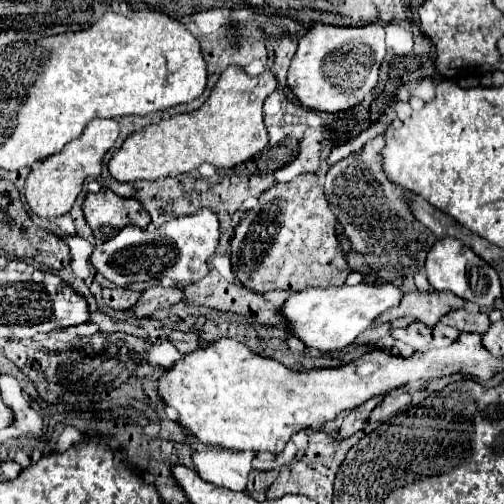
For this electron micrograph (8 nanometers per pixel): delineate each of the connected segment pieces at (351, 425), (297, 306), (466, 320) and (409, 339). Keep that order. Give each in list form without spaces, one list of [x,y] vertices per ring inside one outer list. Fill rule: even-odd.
[[[376,397],[376,399],[370,399],[370,401],[366,401],[366,403],[362,403],[360,407],[352,409],[352,411],[344,417],[344,423],[342,423],[340,431],[338,431],[338,439],[350,437],[350,435],[354,435],[356,431],[360,431],[360,429],[366,425],[372,409],[374,409],[380,401],[382,401],[382,397]]]
[[[372,283],[372,285],[356,285],[356,287],[308,287],[304,291],[292,293],[282,307],[282,315],[288,319],[288,327],[294,335],[322,351],[342,349],[372,325],[376,317],[380,317],[386,309],[400,303],[402,289],[392,283]]]
[[[456,309],[440,319],[444,325],[450,325],[458,331],[472,331],[472,333],[486,333],[490,329],[490,319],[488,313],[482,311],[466,311],[466,309]]]
[[[414,321],[404,329],[392,329],[390,333],[394,339],[398,339],[410,347],[418,347],[418,349],[424,349],[432,343],[432,327],[428,327],[420,321]]]

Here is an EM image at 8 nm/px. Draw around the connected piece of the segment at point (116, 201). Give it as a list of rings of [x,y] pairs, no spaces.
[[[108,187],[100,189],[98,193],[86,195],[84,217],[96,241],[112,239],[126,225],[136,225],[144,229],[150,223],[150,215],[140,205],[140,201],[118,197]]]

